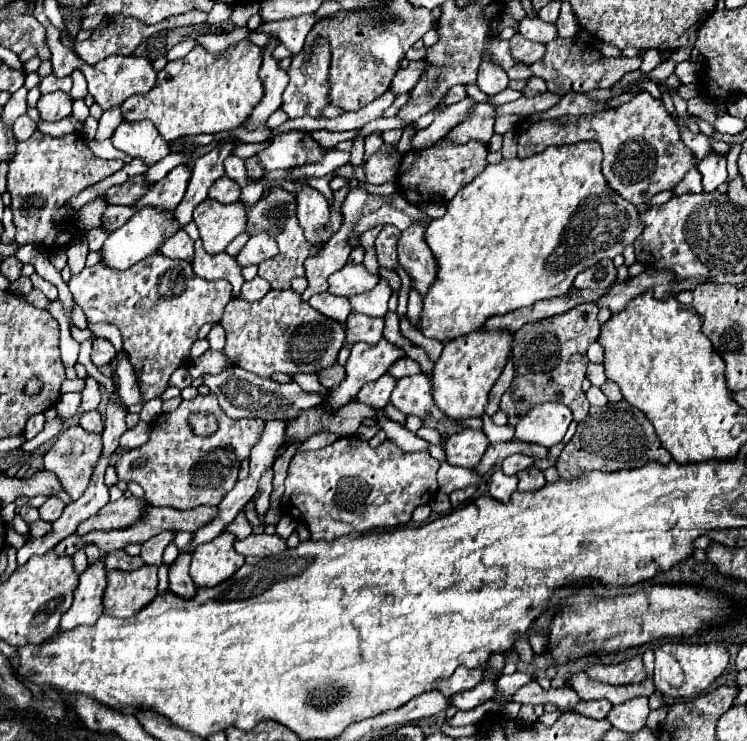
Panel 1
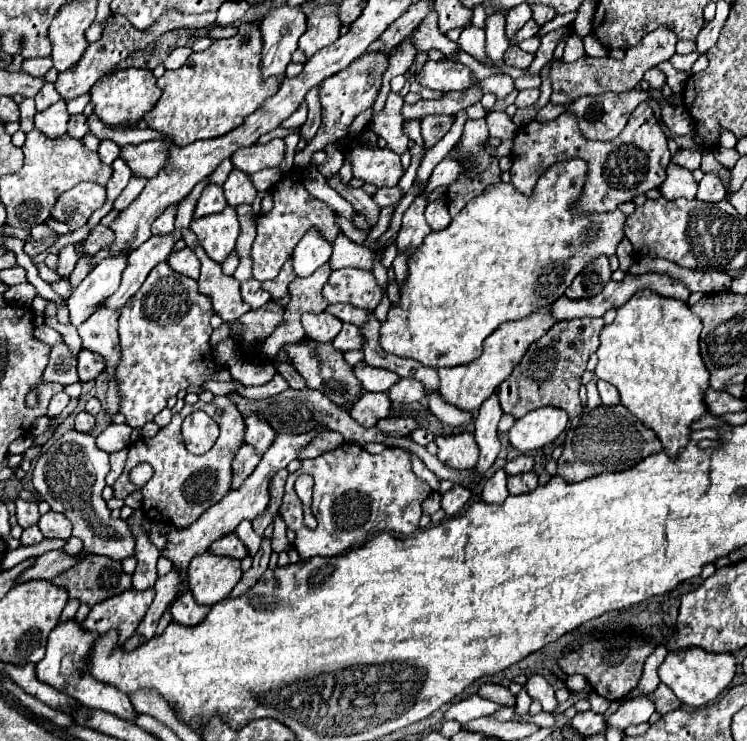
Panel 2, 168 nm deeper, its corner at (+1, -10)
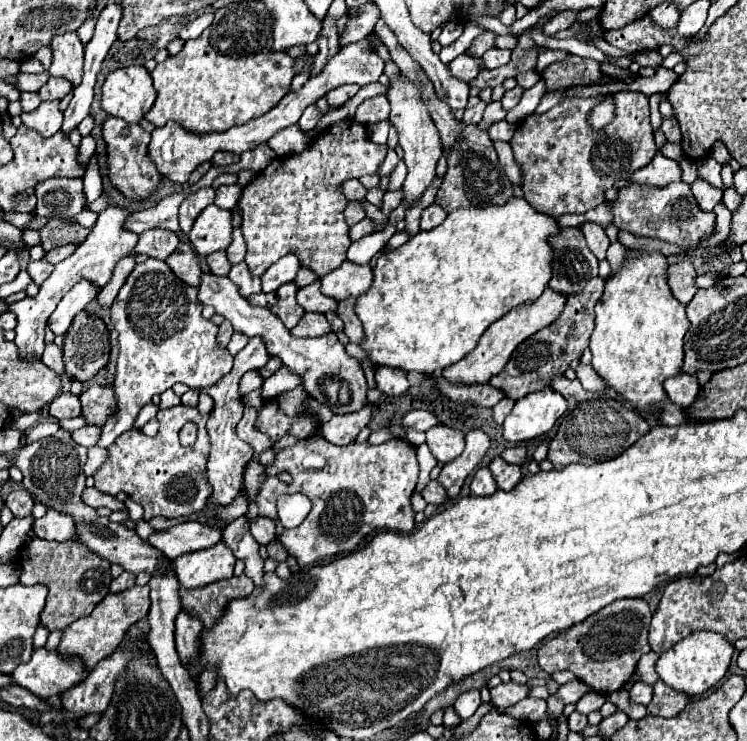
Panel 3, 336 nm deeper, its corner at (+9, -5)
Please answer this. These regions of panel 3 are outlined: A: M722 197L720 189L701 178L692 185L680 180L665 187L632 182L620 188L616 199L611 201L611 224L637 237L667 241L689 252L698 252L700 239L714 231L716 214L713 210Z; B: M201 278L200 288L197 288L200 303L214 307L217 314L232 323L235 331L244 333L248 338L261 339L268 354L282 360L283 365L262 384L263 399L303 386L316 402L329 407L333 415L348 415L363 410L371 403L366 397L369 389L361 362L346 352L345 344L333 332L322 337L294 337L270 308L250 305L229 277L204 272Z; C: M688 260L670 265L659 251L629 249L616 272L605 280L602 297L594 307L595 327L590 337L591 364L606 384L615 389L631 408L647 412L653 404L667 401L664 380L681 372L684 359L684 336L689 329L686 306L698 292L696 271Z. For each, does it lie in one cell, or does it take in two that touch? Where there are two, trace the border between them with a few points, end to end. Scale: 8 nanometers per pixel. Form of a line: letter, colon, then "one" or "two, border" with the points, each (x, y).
A: two, border (690, 185), (694, 201), (703, 211), (712, 212)
B: two, border (283, 364), (300, 377), (303, 385)
C: two, border (669, 266), (666, 270), (667, 285), (671, 293), (685, 306)

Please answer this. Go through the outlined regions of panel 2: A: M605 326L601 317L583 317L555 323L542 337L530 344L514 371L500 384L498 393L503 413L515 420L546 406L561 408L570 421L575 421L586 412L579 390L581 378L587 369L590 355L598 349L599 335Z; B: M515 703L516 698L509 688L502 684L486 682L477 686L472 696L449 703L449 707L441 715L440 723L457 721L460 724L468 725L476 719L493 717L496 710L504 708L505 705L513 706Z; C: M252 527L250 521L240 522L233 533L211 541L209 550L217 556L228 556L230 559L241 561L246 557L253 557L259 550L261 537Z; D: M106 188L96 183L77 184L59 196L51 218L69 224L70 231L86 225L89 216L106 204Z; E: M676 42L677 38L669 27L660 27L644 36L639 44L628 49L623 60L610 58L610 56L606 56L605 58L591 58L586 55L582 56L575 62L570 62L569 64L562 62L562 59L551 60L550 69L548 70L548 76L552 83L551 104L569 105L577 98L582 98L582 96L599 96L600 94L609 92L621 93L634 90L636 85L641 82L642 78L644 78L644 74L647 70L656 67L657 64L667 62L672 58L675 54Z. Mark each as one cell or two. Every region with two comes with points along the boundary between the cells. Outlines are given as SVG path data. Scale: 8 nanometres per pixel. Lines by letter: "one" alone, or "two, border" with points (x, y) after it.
A: one
B: two, border (475, 692), (477, 695), (504, 705)
C: two, border (232, 533), (248, 549), (251, 556)
D: one
E: one

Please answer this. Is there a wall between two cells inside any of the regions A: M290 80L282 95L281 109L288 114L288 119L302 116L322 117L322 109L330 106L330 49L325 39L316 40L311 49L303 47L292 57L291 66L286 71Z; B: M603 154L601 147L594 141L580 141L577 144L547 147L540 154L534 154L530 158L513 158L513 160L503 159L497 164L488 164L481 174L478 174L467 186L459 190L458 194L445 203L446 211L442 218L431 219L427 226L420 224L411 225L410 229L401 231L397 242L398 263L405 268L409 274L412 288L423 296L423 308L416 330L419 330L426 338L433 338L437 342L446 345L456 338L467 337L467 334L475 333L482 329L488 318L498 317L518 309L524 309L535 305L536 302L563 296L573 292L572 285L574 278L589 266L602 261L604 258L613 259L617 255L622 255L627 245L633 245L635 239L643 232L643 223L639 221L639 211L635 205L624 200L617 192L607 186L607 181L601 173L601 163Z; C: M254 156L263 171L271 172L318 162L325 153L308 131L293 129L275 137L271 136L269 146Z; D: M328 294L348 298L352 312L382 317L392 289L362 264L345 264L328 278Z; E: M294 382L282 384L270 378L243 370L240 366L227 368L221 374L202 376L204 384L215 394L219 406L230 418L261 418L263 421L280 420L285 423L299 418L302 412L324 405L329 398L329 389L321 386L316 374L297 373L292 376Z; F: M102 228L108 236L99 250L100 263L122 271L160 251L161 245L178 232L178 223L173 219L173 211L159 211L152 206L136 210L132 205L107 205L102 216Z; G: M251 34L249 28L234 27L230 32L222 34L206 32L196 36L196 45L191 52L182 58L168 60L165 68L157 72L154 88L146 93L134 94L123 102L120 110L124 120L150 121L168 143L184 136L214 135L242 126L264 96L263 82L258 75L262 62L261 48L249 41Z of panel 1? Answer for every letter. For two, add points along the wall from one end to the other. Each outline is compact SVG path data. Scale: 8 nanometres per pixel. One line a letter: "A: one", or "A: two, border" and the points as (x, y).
A: one
B: two, border (426, 226), (423, 237), (436, 262), (436, 271), (434, 279), (424, 295)
C: one
D: two, border (380, 279), (370, 289), (354, 294), (349, 299)
E: two, border (294, 382), (298, 383), (306, 391), (318, 393), (322, 398), (322, 403)
F: two, border (136, 210), (122, 225), (108, 233)
G: two, border (248, 39), (238, 41), (219, 51), (210, 51), (200, 43), (196, 43)

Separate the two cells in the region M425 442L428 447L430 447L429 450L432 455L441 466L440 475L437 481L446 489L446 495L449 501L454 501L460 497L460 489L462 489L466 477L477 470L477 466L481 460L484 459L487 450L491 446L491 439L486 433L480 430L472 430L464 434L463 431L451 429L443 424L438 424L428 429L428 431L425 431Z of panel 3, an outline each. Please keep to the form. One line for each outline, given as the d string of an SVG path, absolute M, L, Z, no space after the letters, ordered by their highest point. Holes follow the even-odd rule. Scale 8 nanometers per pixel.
M438 424L425 431L425 442L440 466L456 459L465 447L465 434L458 429Z
M480 430L465 434L465 447L459 457L441 466L438 483L446 489L447 499L454 501L460 497L460 489L466 477L477 470L491 446L491 439Z

